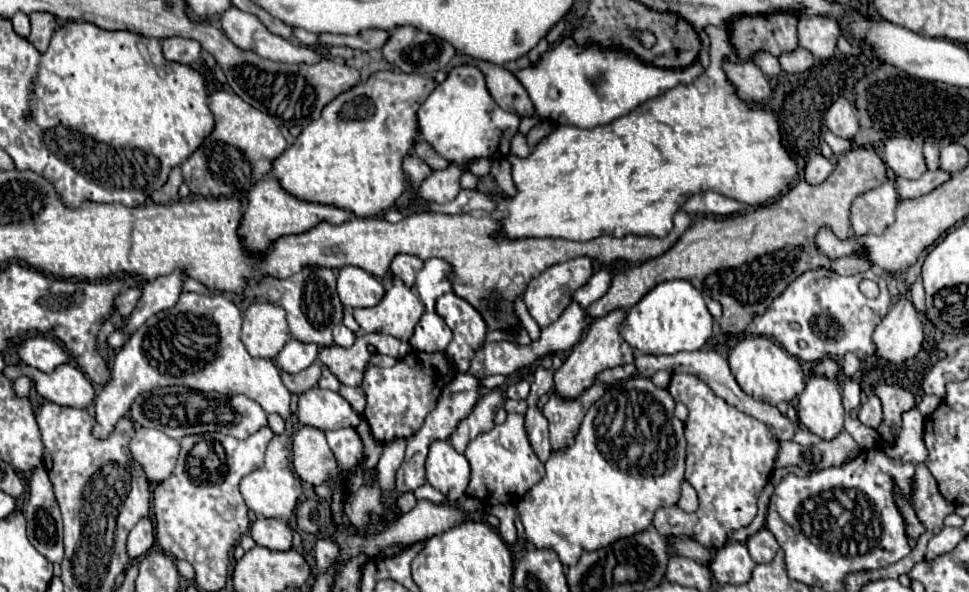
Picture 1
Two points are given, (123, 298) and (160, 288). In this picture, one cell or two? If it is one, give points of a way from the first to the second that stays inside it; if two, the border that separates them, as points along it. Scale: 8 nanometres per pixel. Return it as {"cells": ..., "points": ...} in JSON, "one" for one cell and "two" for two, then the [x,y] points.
{"cells":"two","points":[[123,320],[128,319],[128,316],[130,316],[130,314],[134,311],[135,305],[138,303],[138,300],[142,295],[142,289],[140,285]]}

